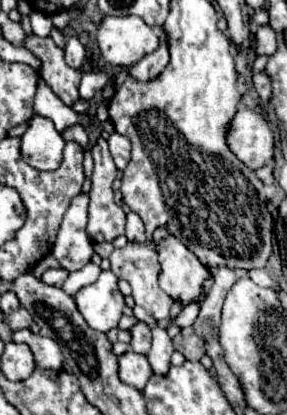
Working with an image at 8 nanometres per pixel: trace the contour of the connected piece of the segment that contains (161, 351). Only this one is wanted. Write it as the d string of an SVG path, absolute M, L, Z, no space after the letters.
M140 306L134 308L134 314L151 327L152 345L148 352L148 362L150 362L154 374L166 374L168 366L170 366L170 356L174 352L174 344L172 344L170 336L166 334L164 328L158 327L156 320L146 314Z

